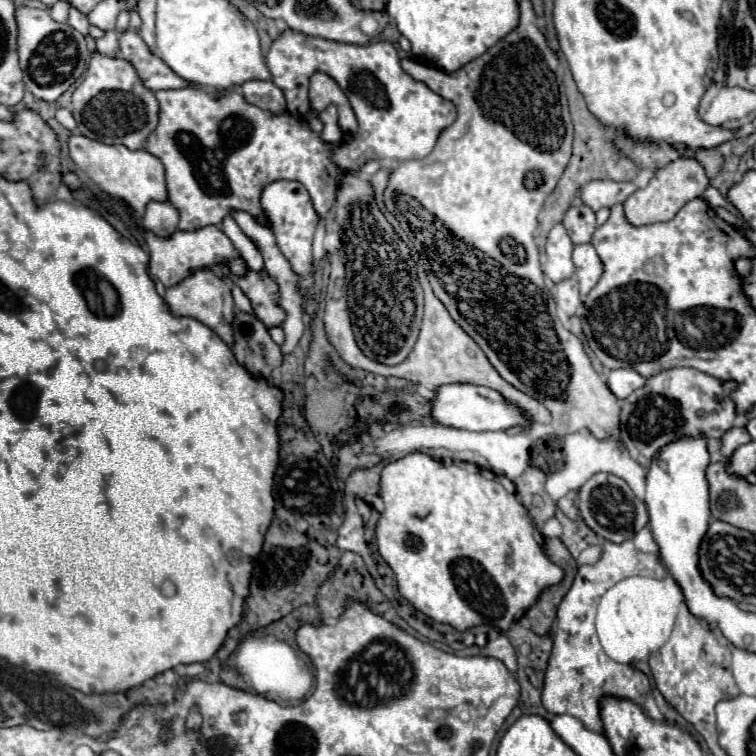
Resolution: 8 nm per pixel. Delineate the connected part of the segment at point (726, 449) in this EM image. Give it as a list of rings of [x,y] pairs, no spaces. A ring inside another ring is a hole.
[[[732,428],[728,430],[724,436],[722,436],[722,456],[728,456],[732,454],[738,446],[742,444],[748,444],[752,438],[748,434],[746,428]]]

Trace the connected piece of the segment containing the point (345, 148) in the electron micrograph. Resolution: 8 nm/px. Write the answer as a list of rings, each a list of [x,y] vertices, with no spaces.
[[[294,30],[284,32],[266,56],[272,82],[284,92],[288,112],[304,118],[310,112],[308,80],[314,72],[326,72],[348,96],[358,118],[358,132],[332,152],[332,162],[346,174],[358,172],[370,160],[414,160],[434,148],[438,134],[456,120],[456,106],[414,80],[400,68],[400,58],[390,42],[354,46],[312,38]]]

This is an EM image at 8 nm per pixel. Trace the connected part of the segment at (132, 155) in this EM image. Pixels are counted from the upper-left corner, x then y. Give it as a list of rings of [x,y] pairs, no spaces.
[[[72,134],[68,138],[70,158],[76,168],[84,172],[92,182],[96,182],[102,192],[112,198],[124,198],[134,212],[134,218],[142,218],[146,204],[150,200],[166,200],[166,182],[164,182],[164,166],[158,158],[154,158],[146,150],[128,150],[126,146],[108,146],[96,140],[90,140],[82,134]]]

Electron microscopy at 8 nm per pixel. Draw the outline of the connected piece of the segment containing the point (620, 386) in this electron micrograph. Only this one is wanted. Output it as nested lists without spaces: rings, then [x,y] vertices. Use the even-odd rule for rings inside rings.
[[[612,370],[610,372],[610,376],[608,376],[608,388],[614,392],[614,396],[616,398],[620,398],[620,400],[624,400],[624,398],[628,398],[636,388],[640,388],[640,386],[644,386],[644,378],[638,374],[638,372],[634,372],[634,370]]]

